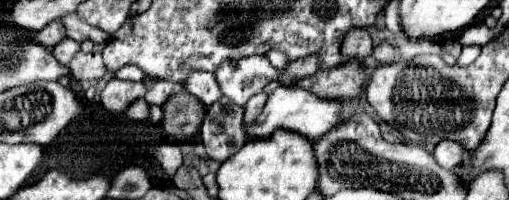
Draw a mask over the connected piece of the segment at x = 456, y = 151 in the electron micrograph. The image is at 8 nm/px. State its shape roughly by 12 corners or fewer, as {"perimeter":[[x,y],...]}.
{"perimeter":[[437,143],[435,161],[445,169],[459,167],[471,153],[459,143]]}

